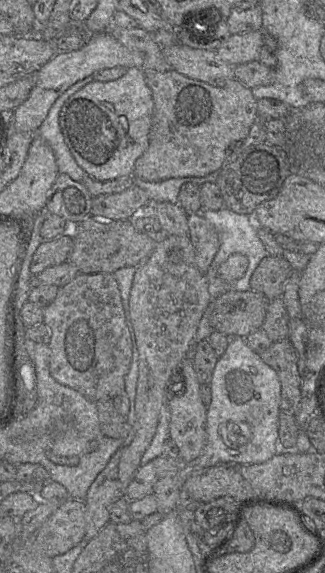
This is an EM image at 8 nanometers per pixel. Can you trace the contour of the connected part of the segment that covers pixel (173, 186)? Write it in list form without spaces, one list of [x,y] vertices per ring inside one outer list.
[[[215,171],[203,177],[179,177],[162,181],[147,181],[134,175],[134,185],[142,188],[149,196],[150,201],[179,203],[179,193],[185,183],[203,185],[207,182],[216,182],[220,171]]]

